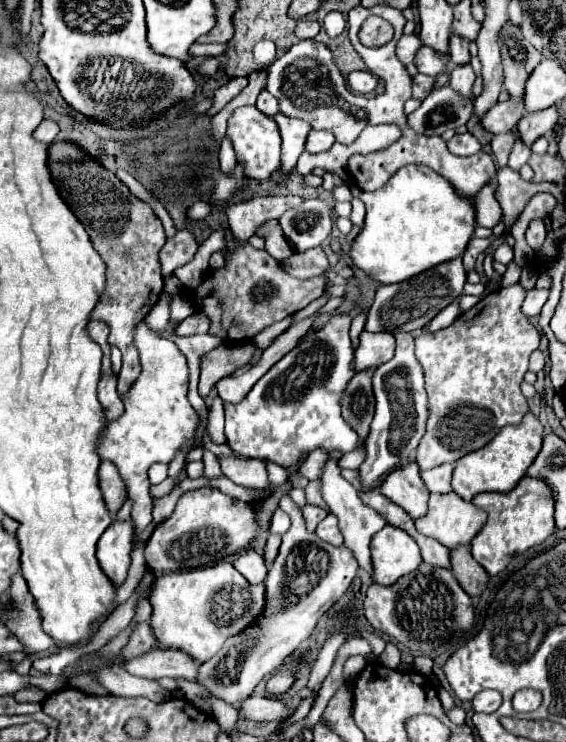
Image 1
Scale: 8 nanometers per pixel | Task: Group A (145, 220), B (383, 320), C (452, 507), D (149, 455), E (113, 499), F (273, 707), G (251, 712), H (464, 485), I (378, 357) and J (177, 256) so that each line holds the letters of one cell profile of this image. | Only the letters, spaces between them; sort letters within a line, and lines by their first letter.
A
B
C
D
E
F G
H
I
J

